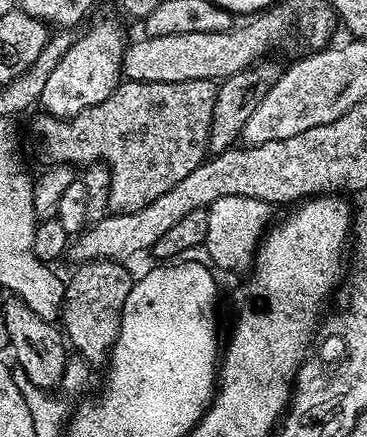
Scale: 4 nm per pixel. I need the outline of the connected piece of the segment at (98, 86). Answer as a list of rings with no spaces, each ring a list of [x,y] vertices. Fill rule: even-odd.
[[[95,19],[87,24],[85,35],[75,36],[66,55],[51,71],[46,85],[42,85],[39,106],[56,119],[69,119],[82,113],[82,109],[90,109],[90,105],[98,105],[98,101],[106,101],[122,81],[126,46],[124,27],[116,19]]]

